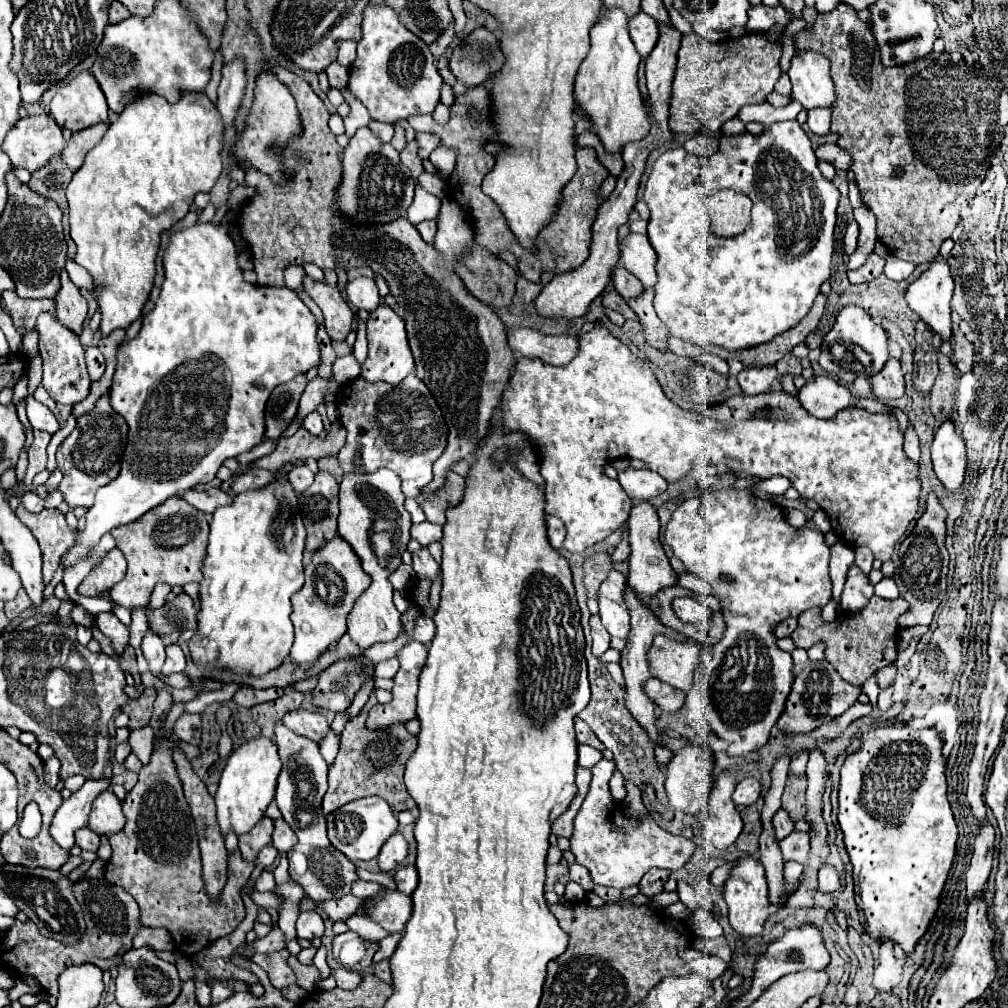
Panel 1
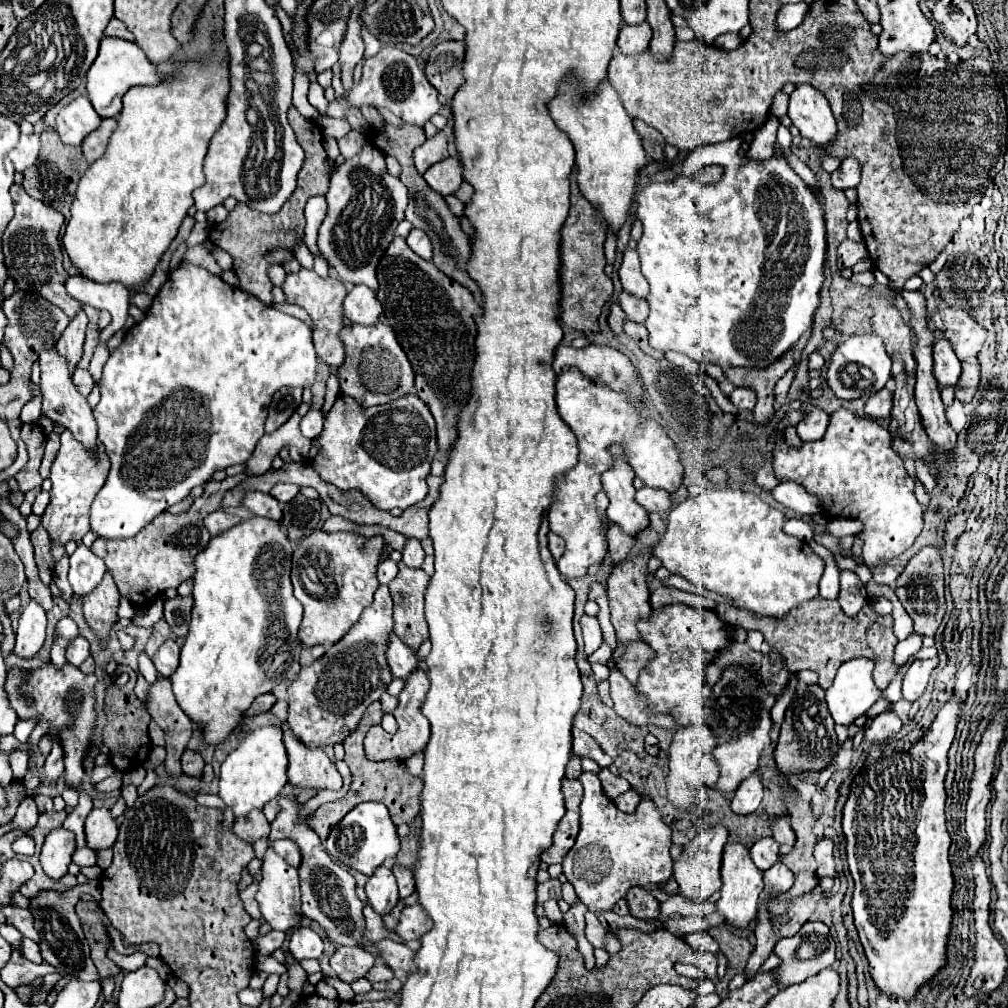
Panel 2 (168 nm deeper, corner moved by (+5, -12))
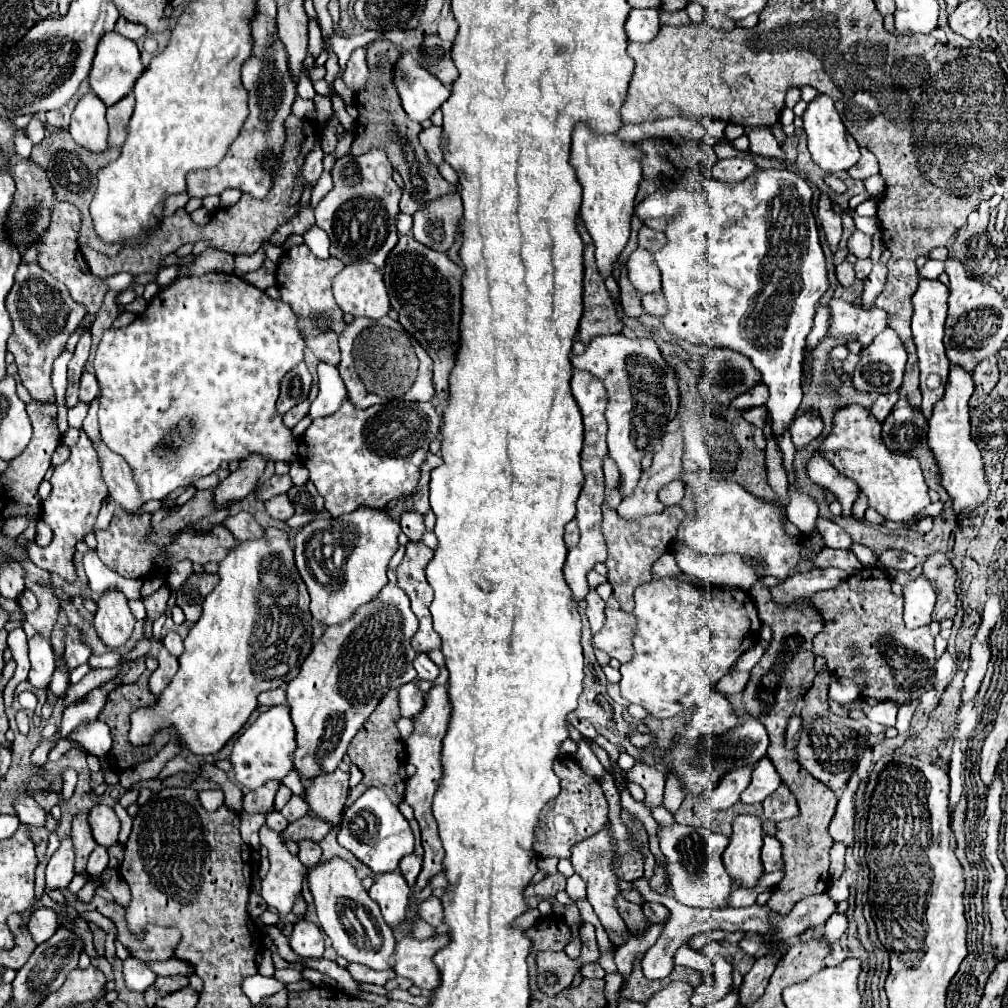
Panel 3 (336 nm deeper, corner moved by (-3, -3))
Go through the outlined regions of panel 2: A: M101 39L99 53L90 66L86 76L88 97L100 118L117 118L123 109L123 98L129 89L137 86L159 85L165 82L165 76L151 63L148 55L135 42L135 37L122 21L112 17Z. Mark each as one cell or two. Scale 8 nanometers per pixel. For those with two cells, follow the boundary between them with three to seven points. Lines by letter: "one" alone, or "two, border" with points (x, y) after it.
A: two, border (105, 36), (118, 36), (134, 42)

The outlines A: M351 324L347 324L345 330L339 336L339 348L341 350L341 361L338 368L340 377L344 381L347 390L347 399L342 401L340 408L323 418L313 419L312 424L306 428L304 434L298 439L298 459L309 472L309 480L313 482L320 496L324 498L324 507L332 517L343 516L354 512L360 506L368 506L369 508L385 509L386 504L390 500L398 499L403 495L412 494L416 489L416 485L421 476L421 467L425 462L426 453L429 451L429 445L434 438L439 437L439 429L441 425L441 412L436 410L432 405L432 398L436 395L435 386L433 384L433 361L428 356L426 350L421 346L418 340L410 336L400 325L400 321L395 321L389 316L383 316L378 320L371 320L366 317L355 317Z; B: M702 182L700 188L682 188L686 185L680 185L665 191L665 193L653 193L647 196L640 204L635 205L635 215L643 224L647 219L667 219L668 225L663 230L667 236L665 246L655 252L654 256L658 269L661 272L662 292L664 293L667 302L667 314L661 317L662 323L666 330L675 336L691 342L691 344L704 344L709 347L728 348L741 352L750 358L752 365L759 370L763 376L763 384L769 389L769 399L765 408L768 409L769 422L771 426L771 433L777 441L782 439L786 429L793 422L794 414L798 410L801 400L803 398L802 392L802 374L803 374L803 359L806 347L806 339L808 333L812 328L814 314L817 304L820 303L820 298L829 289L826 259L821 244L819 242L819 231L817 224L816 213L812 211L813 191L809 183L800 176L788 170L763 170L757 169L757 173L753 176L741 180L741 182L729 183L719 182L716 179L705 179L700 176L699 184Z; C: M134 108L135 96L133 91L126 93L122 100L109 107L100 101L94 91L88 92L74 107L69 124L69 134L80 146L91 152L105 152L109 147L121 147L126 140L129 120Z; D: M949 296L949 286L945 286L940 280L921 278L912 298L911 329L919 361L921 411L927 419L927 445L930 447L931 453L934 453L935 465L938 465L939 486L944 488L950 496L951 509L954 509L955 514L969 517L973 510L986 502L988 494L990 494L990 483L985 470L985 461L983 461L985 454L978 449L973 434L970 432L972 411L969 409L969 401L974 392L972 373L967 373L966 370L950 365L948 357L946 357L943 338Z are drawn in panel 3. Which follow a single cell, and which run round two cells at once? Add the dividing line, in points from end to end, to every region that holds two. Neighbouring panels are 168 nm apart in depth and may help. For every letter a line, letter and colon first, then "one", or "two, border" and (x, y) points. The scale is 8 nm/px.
A: two, border (347, 399), (358, 408), (381, 404), (392, 401), (395, 398), (408, 401), (430, 401)
B: one
C: two, border (107, 107), (104, 116), (108, 125), (109, 146)
D: two, border (951, 365), (942, 396), (931, 407), (927, 418)

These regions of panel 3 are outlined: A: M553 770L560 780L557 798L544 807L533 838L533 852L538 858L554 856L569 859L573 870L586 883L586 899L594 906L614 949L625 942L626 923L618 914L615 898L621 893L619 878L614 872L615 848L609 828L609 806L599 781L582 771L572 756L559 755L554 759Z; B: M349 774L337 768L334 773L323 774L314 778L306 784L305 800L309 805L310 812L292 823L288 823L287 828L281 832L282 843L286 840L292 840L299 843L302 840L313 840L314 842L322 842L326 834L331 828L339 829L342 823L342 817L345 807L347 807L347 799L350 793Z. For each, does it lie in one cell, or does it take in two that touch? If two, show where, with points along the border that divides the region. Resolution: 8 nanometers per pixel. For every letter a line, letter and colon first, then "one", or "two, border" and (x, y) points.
A: two, border (608, 827), (606, 826), (593, 835), (579, 841), (570, 850), (569, 858)
B: two, border (310, 812), (322, 819), (333, 826)

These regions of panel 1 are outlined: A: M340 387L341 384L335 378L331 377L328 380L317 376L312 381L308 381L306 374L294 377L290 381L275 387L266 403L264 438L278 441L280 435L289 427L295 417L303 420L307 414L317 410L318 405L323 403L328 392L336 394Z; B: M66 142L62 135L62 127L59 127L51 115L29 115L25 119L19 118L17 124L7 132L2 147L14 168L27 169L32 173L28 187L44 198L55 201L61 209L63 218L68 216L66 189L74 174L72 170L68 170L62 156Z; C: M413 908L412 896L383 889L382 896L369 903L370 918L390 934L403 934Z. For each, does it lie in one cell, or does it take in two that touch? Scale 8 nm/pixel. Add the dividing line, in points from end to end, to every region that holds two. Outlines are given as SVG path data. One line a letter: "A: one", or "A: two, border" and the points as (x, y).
A: two, border (308, 381), (301, 393), (295, 416)
B: two, border (61, 154), (55, 154), (32, 174)
C: one

